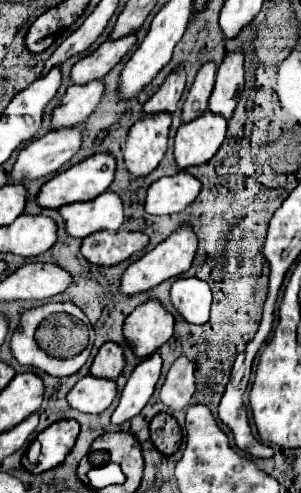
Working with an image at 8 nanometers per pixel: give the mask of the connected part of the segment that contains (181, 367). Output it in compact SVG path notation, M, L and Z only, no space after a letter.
M179 356L167 372L167 378L161 386L161 402L171 410L183 410L189 406L189 400L195 392L195 366L185 356Z

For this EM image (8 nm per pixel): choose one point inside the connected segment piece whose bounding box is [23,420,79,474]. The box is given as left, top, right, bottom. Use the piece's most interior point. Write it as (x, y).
(56, 440)

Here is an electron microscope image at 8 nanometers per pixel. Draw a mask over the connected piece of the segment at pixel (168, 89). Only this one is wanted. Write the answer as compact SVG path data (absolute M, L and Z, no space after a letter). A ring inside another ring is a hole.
M181 64L165 78L159 90L145 102L143 112L175 112L183 88L185 88L185 68Z

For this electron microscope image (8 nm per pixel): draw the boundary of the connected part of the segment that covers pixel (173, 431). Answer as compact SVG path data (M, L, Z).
M157 414L149 426L151 426L151 440L159 448L159 452L165 456L175 454L183 438L177 420L171 414Z

